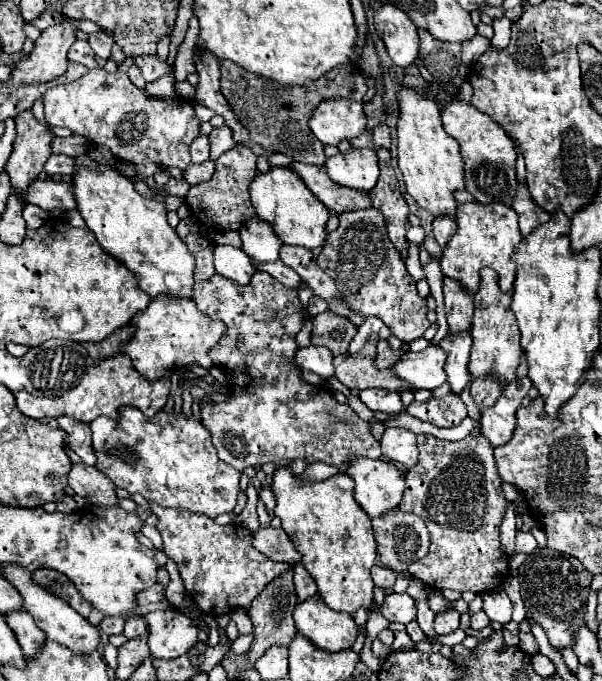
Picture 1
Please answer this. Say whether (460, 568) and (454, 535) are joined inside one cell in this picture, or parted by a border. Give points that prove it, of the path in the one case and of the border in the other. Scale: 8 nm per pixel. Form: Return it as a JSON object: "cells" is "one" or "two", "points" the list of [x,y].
{"cells":"one","points":[[456,552]]}

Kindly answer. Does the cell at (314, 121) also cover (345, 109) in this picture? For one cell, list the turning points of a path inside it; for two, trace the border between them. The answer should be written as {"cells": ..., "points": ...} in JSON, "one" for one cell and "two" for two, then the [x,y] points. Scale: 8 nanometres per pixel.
{"cells":"one","points":[[333,119]]}

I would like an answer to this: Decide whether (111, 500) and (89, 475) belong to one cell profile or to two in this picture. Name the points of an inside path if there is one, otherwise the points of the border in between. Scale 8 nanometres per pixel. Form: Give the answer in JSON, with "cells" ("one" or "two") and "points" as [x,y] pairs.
{"cells":"one","points":[[95,492]]}

